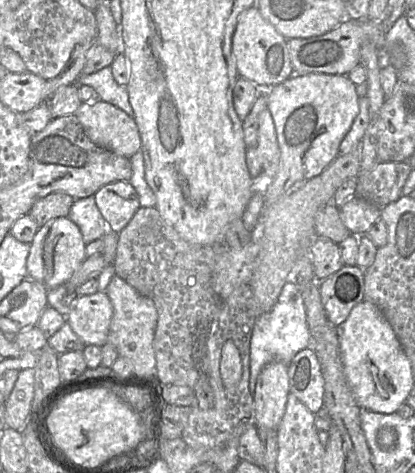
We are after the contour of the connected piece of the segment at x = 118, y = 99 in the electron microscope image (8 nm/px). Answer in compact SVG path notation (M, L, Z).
M110 66L92 74L81 74L77 80L76 83L79 86L91 86L99 94L100 100L118 107L131 117L134 116L128 90L125 86L121 86L115 81Z

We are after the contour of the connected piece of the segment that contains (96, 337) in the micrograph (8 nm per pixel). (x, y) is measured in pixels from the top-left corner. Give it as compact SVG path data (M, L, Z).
M106 292L72 296L66 321L85 345L102 347L107 343L113 306Z

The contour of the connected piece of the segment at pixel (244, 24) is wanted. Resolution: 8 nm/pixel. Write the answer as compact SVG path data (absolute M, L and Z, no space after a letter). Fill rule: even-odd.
M256 5L242 12L232 39L232 50L239 76L260 89L269 89L291 77L294 71L287 41L288 39L262 17Z

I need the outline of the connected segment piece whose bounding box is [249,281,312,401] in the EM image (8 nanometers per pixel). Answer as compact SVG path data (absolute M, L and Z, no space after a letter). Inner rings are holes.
M287 281L276 304L270 311L261 313L254 325L250 343L249 381L249 390L253 395L253 401L256 381L265 365L273 361L289 365L299 351L311 346L312 336L307 324L306 307L302 295L294 282Z

